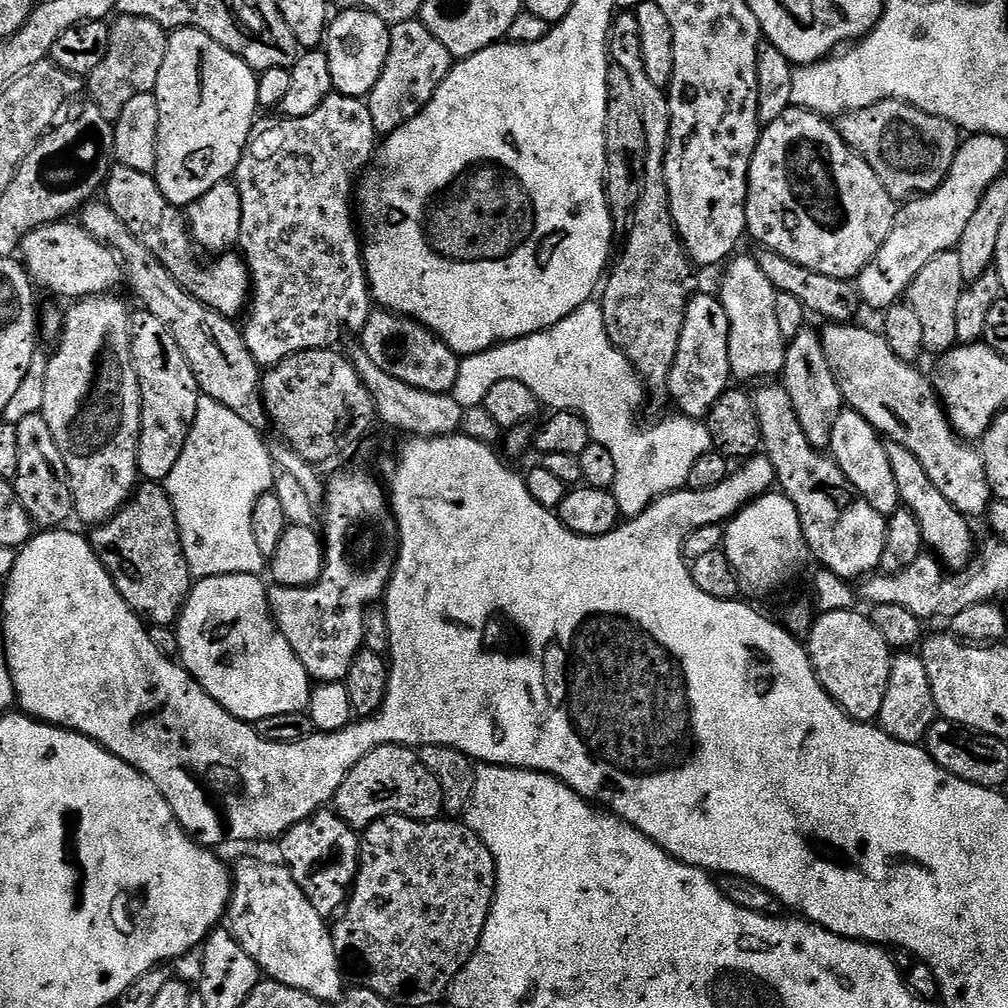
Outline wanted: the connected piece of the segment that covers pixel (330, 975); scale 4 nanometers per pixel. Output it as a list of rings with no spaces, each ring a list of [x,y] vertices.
[[[244,860],[234,868],[227,927],[267,979],[325,1000],[329,1006],[335,1005],[344,995],[346,985],[340,977],[342,961],[334,950],[329,925],[310,906],[306,894],[302,894],[298,882],[294,882],[283,863],[275,863]]]

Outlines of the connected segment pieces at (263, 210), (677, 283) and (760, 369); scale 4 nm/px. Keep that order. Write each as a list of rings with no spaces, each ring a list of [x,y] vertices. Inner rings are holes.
[[[333,94],[326,98],[326,102],[322,102],[322,106],[318,106],[318,110],[314,110],[314,114],[306,114],[306,118],[293,120],[280,118],[277,124],[270,125],[265,132],[257,131],[248,149],[242,154],[240,165],[236,167],[234,173],[234,183],[240,192],[242,202],[241,236],[238,248],[244,259],[248,261],[248,272],[252,275],[252,295],[250,307],[246,312],[248,321],[242,324],[242,333],[250,354],[261,369],[275,368],[277,364],[299,352],[336,346],[347,332],[360,333],[374,311],[372,290],[368,287],[368,272],[364,269],[362,240],[354,227],[354,193],[357,191],[358,181],[364,169],[373,163],[377,148],[378,133],[374,126],[374,118],[370,118],[367,103],[355,96]]]
[[[621,11],[613,19],[612,30],[608,33],[608,50],[611,63],[626,70],[638,93],[642,126],[646,126],[646,162],[644,189],[626,228],[628,241],[624,244],[624,253],[615,257],[602,284],[606,334],[612,345],[631,362],[647,391],[664,398],[668,396],[668,375],[674,366],[678,338],[682,338],[682,322],[686,322],[686,306],[697,291],[696,276],[692,273],[694,265],[688,259],[688,251],[684,249],[672,221],[664,173],[670,142],[670,106],[667,91],[654,86],[646,74],[646,66],[642,63],[642,33],[638,31],[635,11]]]
[[[751,255],[733,257],[725,267],[718,299],[723,302],[727,312],[730,334],[728,353],[733,377],[737,380],[771,379],[779,375],[785,366],[787,341],[783,338],[776,317],[778,292],[767,281],[766,274],[759,269],[755,257]],[[740,379],[740,380],[739,380]]]

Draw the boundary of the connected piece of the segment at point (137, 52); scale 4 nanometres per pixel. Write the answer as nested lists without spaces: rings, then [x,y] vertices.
[[[117,15],[111,21],[110,50],[106,50],[106,58],[98,65],[98,70],[86,77],[87,95],[96,99],[95,107],[105,117],[120,116],[122,106],[126,106],[130,98],[138,98],[138,94],[155,93],[158,70],[162,70],[162,61],[166,59],[168,38],[169,33],[150,18]]]

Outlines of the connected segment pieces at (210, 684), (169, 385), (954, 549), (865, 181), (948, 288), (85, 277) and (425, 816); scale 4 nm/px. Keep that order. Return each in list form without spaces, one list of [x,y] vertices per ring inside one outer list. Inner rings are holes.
[[[250,574],[197,579],[174,625],[180,646],[179,663],[208,691],[210,698],[245,722],[270,718],[270,714],[303,712],[313,690],[308,672],[302,662],[298,662],[290,642],[286,642],[280,627],[272,619],[272,611],[268,609],[268,588],[262,581],[260,576]]]
[[[144,318],[141,324],[139,321],[135,325],[132,334],[132,365],[140,383],[140,449],[138,450],[140,475],[148,482],[164,482],[174,470],[174,466],[178,466],[178,458],[182,458],[182,450],[192,429],[202,393],[182,350],[178,350],[178,342],[170,338],[162,322]]]
[[[894,443],[887,445],[890,458],[890,470],[894,470],[894,482],[898,482],[898,494],[903,507],[908,508],[918,520],[918,526],[922,526],[922,538],[925,549],[931,550],[936,559],[948,570],[963,570],[972,563],[974,553],[977,551],[977,541],[972,541],[972,528],[969,517],[963,516],[946,497],[934,487],[934,482],[922,470],[922,462],[906,450],[906,446],[898,446]]]
[[[795,106],[786,110],[782,118],[778,118],[773,124],[767,125],[760,133],[760,141],[756,143],[754,158],[750,162],[750,174],[748,175],[748,200],[746,206],[746,218],[748,227],[746,229],[749,237],[753,236],[755,242],[761,248],[769,248],[782,258],[790,258],[790,262],[798,262],[798,266],[806,266],[806,270],[814,270],[818,274],[830,274],[830,278],[838,278],[849,282],[855,281],[860,271],[882,250],[886,238],[896,221],[898,211],[897,201],[893,200],[890,194],[886,194],[886,186],[874,174],[874,170],[863,160],[852,147],[841,138],[837,125],[829,122],[825,117],[817,116],[815,112],[808,112],[804,108]]]
[[[954,250],[930,258],[930,262],[926,262],[922,270],[918,270],[918,278],[914,278],[906,293],[906,303],[922,321],[925,353],[943,354],[957,347],[958,298],[962,298],[965,287],[966,281],[962,278],[960,259]]]
[[[76,222],[48,224],[45,228],[31,232],[22,245],[22,263],[37,289],[45,288],[46,291],[53,292],[56,296],[65,296],[68,302],[115,293],[116,287],[120,283],[123,285],[126,280],[124,265],[121,264],[120,257],[108,247],[105,241],[94,239]]]
[[[383,744],[370,754],[362,758],[346,774],[346,782],[336,791],[334,810],[352,828],[363,830],[368,828],[375,820],[384,816],[405,816],[411,820],[438,820],[444,812],[442,802],[442,786],[438,786],[438,778],[426,770],[420,761],[420,753],[415,748],[405,748],[403,744]]]

